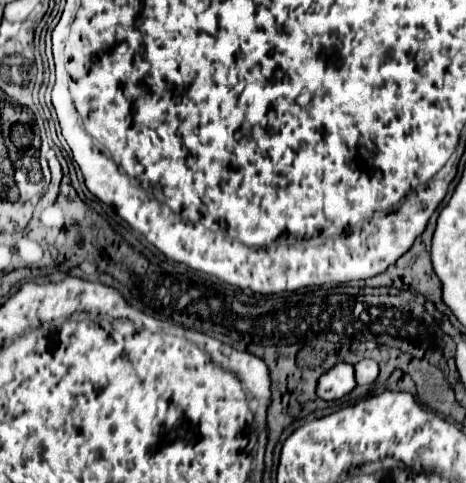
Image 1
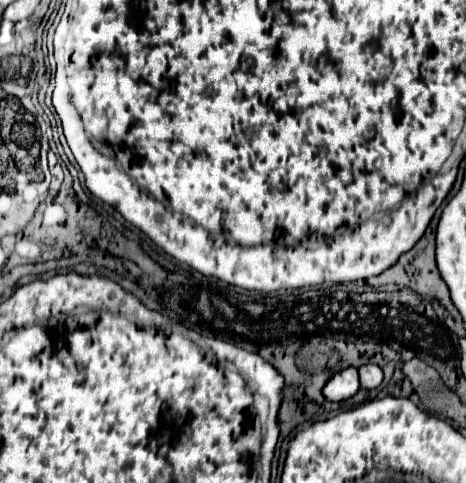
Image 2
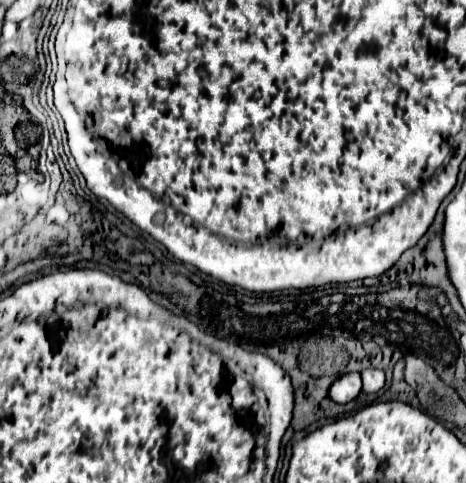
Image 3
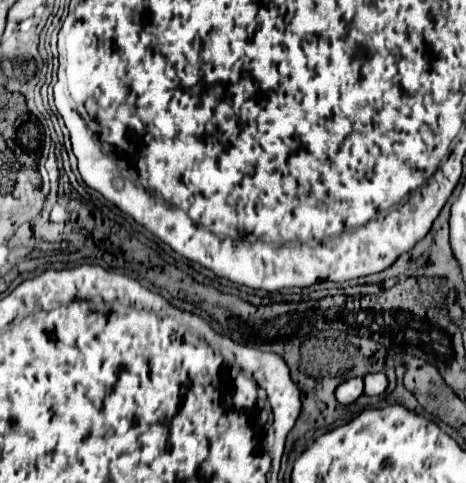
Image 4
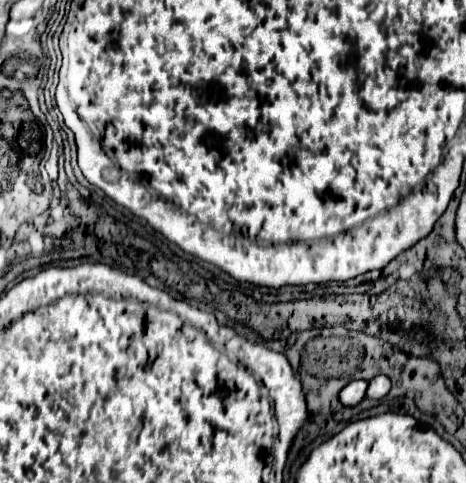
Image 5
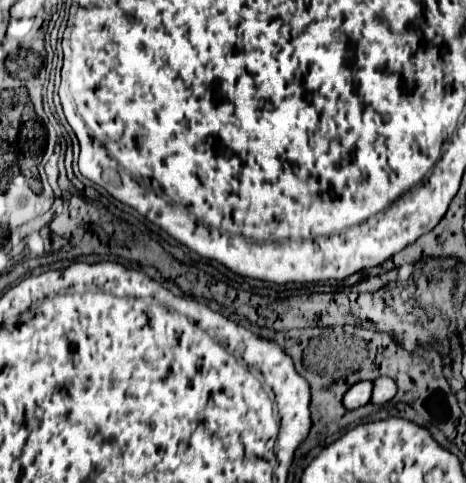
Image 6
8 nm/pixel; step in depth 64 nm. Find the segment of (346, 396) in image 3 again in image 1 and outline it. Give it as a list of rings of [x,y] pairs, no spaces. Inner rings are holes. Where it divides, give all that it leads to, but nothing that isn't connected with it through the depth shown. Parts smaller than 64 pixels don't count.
[[[340,362],[334,364],[328,372],[324,372],[316,384],[316,392],[322,400],[336,400],[354,390],[356,378],[354,378],[354,366]]]

